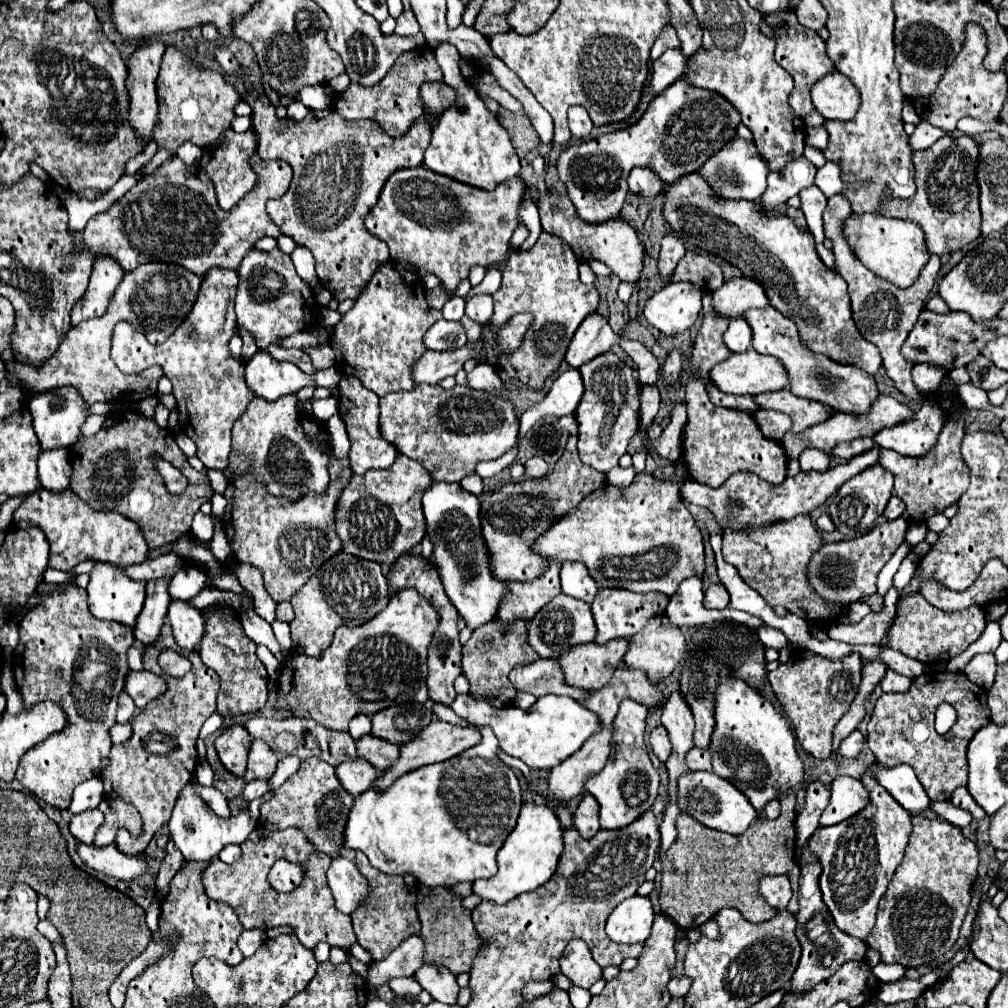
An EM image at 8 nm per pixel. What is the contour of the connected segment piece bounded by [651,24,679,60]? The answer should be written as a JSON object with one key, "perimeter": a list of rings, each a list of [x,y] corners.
{"perimeter":[[[667,24],[665,30],[657,36],[657,40],[655,40],[653,48],[651,48],[651,60],[657,60],[669,48],[679,48],[679,38],[677,38],[675,28],[671,24]]]}

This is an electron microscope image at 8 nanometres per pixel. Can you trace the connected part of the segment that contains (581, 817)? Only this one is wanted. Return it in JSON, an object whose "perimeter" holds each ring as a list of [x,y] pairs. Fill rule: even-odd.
{"perimeter":[[[589,792],[583,794],[583,800],[575,810],[573,822],[583,838],[591,838],[599,830],[599,802]]]}

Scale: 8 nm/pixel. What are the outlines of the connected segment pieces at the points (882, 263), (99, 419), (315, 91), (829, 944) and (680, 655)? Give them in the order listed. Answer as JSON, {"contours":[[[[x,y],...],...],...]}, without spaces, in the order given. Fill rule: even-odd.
{"contours":[[[[851,214],[843,222],[843,234],[851,246],[851,252],[863,266],[867,266],[879,278],[885,278],[887,282],[893,282],[901,288],[907,288],[917,280],[919,272],[931,256],[927,252],[923,232],[915,222],[893,220],[879,214]]],[[[97,414],[97,416],[91,416],[91,418],[83,424],[83,434],[81,434],[81,436],[93,436],[93,434],[101,428],[101,424],[103,424],[107,418],[109,418],[109,414]]],[[[305,86],[299,92],[299,100],[307,106],[307,108],[315,108],[315,110],[323,110],[329,108],[333,102],[333,94],[327,86]]],[[[809,864],[801,868],[801,880],[799,880],[799,912],[795,914],[797,918],[797,938],[803,948],[799,966],[793,974],[791,980],[791,990],[793,994],[811,990],[815,984],[823,982],[831,974],[837,972],[837,968],[847,962],[847,960],[865,960],[869,946],[861,942],[861,938],[853,938],[845,934],[843,930],[837,930],[837,924],[833,922],[827,906],[821,900],[821,890],[819,890],[819,874],[821,866],[819,864]]],[[[661,614],[661,616],[651,618],[649,624],[629,640],[629,650],[623,656],[623,662],[631,670],[645,672],[645,676],[649,676],[649,682],[653,682],[657,686],[659,682],[663,682],[665,678],[671,676],[671,672],[685,660],[687,652],[689,652],[689,646],[685,642],[685,636],[681,634],[681,630],[671,626],[669,620],[665,618],[665,614]]]]}

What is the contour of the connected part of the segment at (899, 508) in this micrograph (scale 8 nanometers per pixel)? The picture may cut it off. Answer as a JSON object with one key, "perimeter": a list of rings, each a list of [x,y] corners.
{"perimeter":[[[891,496],[891,500],[889,500],[889,504],[887,504],[887,508],[885,508],[883,514],[885,514],[887,520],[895,520],[895,518],[899,518],[903,512],[905,512],[905,504],[901,502],[901,498]]]}

